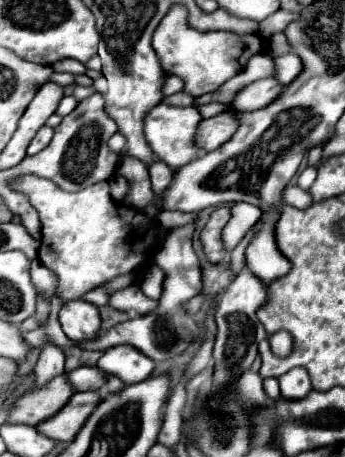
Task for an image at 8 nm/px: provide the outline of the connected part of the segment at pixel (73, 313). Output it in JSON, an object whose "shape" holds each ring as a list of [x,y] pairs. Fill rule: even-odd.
{"shape":[[[67,302],[59,312],[59,322],[71,342],[95,340],[99,336],[99,310],[89,302]]]}

